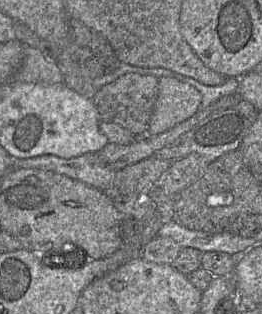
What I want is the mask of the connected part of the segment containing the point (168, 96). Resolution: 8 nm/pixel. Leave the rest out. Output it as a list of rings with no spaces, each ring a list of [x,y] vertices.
[[[160,77],[158,96],[147,129],[147,135],[157,136],[173,129],[179,123],[192,117],[201,108],[201,101],[201,94],[195,87],[173,77]]]

